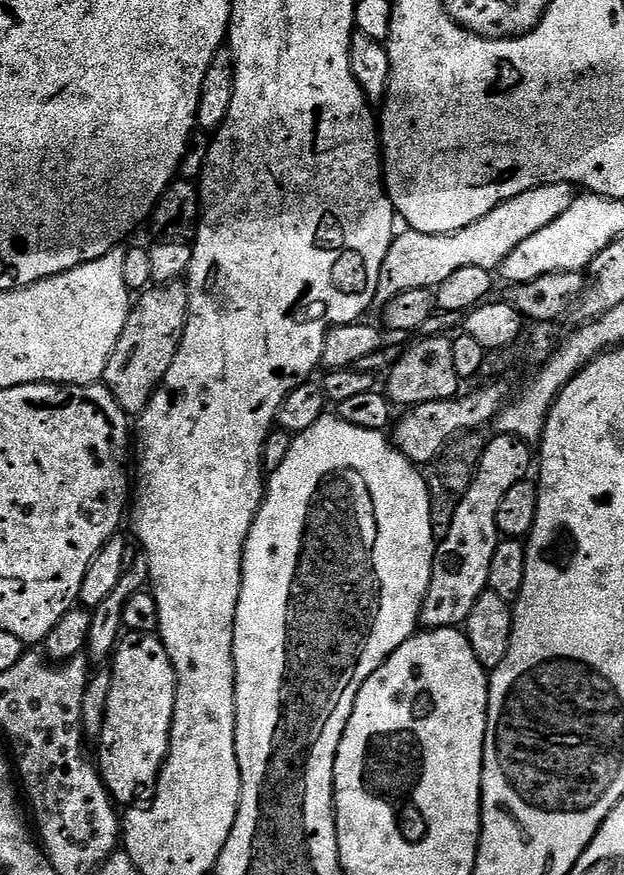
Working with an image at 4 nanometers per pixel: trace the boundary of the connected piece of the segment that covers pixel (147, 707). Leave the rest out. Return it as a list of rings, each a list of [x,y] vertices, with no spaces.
[[[150,632],[121,635],[110,660],[110,671],[110,706],[106,706],[104,729],[98,737],[98,771],[117,805],[140,806],[156,793],[160,767],[170,746],[176,675],[164,641]]]

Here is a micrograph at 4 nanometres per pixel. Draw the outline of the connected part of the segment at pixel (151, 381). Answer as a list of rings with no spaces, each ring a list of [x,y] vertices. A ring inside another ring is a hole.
[[[187,283],[149,286],[135,297],[132,311],[128,313],[126,326],[122,330],[122,338],[118,338],[118,346],[114,346],[106,362],[102,381],[129,417],[139,417],[146,410],[162,378],[166,378],[166,370],[170,370],[174,354],[178,354],[178,346],[187,325]]]

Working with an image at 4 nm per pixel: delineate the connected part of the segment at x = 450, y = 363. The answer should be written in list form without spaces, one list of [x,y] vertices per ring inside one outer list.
[[[447,335],[424,336],[396,357],[395,364],[386,373],[386,395],[393,405],[411,406],[422,402],[451,400],[461,391],[462,381],[454,370],[454,346]]]

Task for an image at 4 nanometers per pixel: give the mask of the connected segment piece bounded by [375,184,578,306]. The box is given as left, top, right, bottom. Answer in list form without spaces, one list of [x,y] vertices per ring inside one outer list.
[[[543,184],[494,206],[486,218],[457,232],[431,236],[411,230],[401,231],[393,239],[386,254],[386,262],[382,262],[375,303],[380,306],[388,304],[398,294],[406,294],[406,290],[435,290],[442,282],[446,282],[446,278],[450,278],[450,274],[454,274],[454,270],[462,270],[462,266],[499,269],[504,259],[526,238],[533,237],[538,230],[545,229],[569,210],[577,195],[577,189],[570,184]]]

